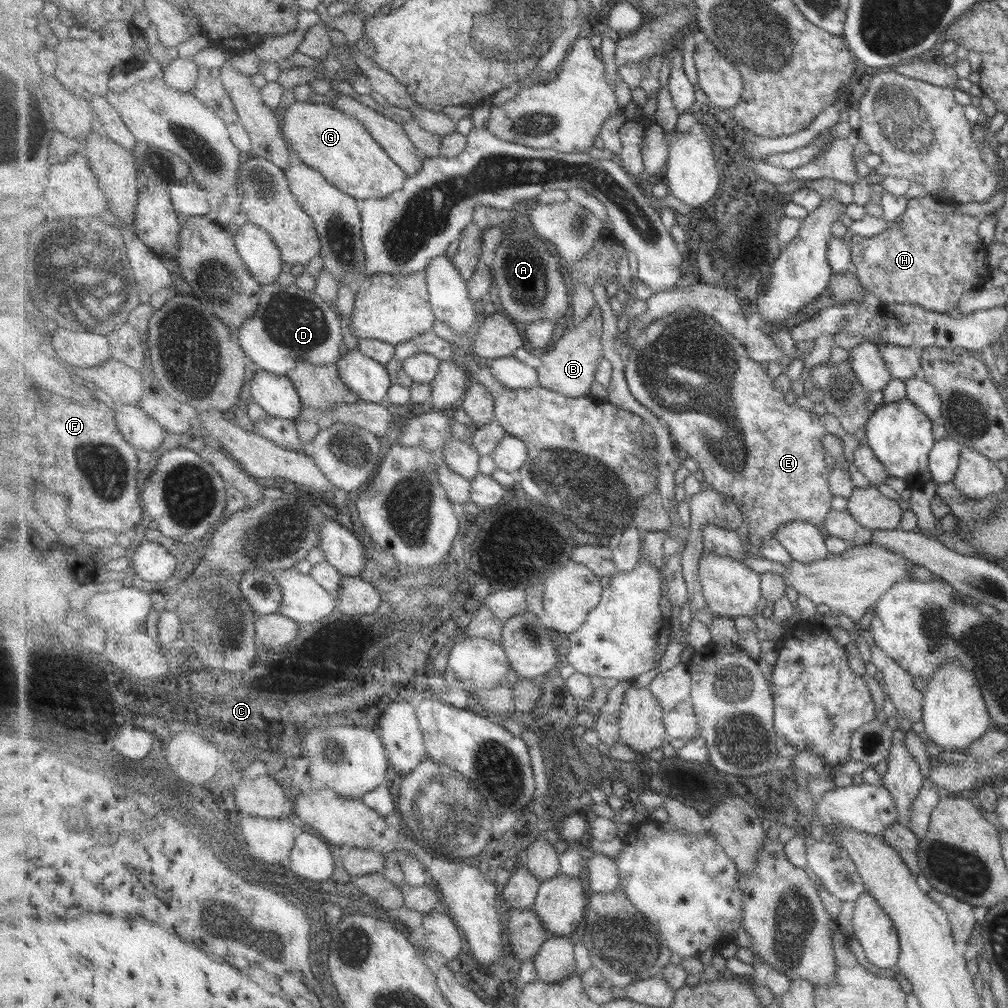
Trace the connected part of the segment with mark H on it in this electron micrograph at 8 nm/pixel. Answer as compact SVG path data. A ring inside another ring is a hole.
M931 196L917 197L908 201L906 214L900 216L896 221L902 222L902 227L888 228L885 232L878 234L877 236L867 238L861 235L853 235L851 237L850 249L852 250L852 259L854 269L860 278L861 284L871 293L874 294L882 303L890 305L891 303L897 304L909 304L913 306L919 306L925 310L931 312L937 312L941 314L952 315L955 311L957 301L964 292L971 292L974 289L979 289L981 286L987 285L990 282L991 268L987 264L986 246L982 240L977 238L976 232L978 224L980 223L979 216L970 216L962 214L958 211L958 206L951 206L951 204L945 204L945 201L936 201Z

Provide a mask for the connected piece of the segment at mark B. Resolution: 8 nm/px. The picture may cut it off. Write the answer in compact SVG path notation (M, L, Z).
M598 305L581 323L571 329L566 329L555 346L540 358L536 367L539 386L551 389L570 397L587 397L596 383L595 372L598 371L600 360L604 357L602 336L604 333L604 318Z

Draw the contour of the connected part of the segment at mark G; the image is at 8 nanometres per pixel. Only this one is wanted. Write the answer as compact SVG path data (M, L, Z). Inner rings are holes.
M297 101L286 109L282 133L295 152L295 159L318 169L330 184L353 196L359 203L383 199L403 190L408 174L354 117L325 104Z

